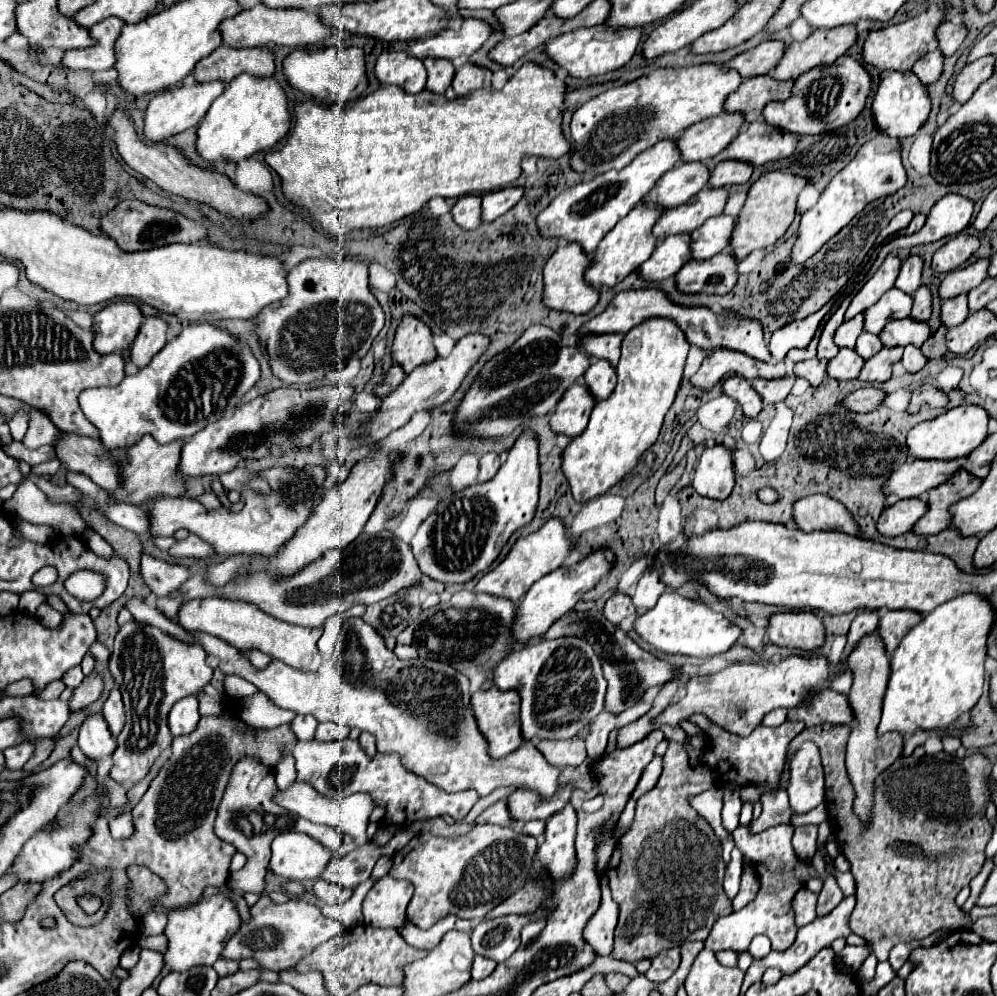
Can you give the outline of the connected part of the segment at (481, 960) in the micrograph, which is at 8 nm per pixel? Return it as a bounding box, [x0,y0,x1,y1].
[471,955,497,979]

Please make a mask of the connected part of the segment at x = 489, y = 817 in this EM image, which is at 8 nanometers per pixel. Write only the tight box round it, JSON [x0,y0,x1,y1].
[475,799,519,827]

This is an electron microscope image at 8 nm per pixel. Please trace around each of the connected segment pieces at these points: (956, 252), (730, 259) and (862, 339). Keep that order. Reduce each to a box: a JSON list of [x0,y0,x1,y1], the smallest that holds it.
[[931,233,981,273],[675,251,737,293],[855,331,883,359]]

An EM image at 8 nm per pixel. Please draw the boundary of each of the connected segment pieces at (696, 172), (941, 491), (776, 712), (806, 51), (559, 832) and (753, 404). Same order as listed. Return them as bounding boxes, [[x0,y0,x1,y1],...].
[[645,161,711,209],[913,469,981,535],[761,709,787,727],[771,25,857,79],[537,805,577,879],[723,375,763,417]]

